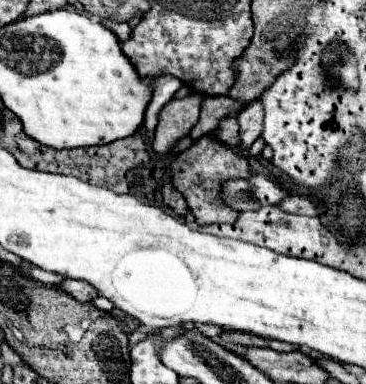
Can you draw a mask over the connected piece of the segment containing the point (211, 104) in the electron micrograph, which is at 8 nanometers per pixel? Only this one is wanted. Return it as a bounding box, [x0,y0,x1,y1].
[191,96,245,140]

